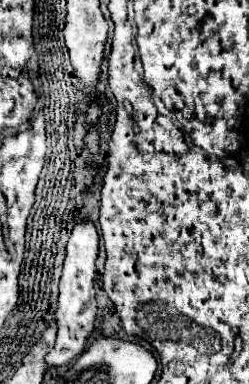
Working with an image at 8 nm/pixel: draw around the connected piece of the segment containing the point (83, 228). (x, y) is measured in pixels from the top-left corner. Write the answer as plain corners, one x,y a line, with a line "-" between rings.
81,220
73,226
69,242
67,242
67,256
63,264
63,274
59,280
59,310
57,318
57,340
53,350
47,354
49,366
63,366
73,362
87,344
89,334
93,332
95,316
97,316
97,302
95,302
95,260
99,248
99,234
91,220

